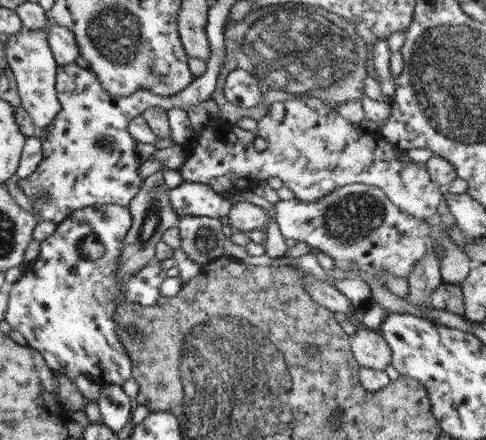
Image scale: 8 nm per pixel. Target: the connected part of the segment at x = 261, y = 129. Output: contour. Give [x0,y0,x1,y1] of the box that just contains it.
[173,97,442,221]

